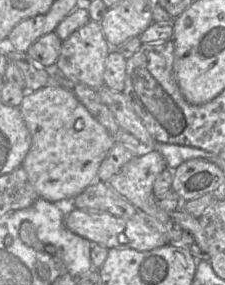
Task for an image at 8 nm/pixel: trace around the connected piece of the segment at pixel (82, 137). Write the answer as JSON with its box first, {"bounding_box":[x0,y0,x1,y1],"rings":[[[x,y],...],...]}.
{"bounding_box":[18,86,143,202],"rings":[[[60,86],[26,92],[18,108],[31,134],[31,146],[21,166],[39,198],[49,202],[73,200],[95,182],[102,161],[116,141],[134,148],[136,156],[143,151],[140,141],[122,129],[112,136],[73,93]]]}

